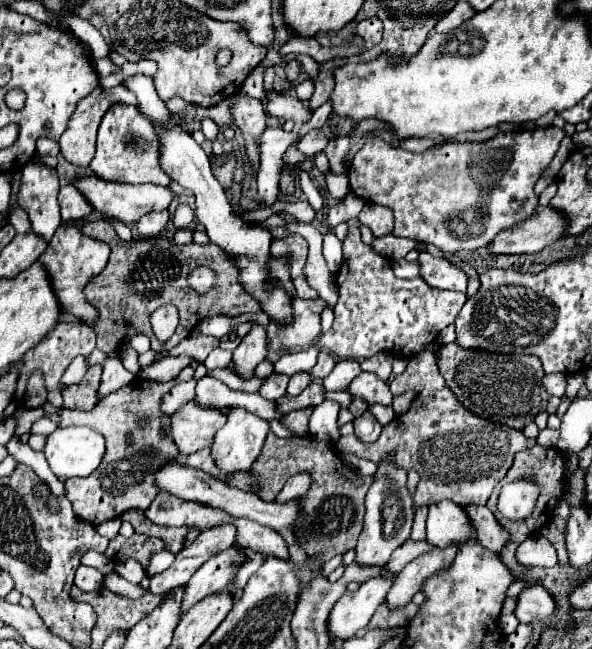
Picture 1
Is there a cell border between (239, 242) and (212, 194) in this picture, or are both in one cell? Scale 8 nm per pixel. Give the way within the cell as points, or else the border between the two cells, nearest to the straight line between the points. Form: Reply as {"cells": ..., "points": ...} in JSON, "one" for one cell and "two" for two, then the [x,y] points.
{"cells":"one","points":[[218,218]]}

